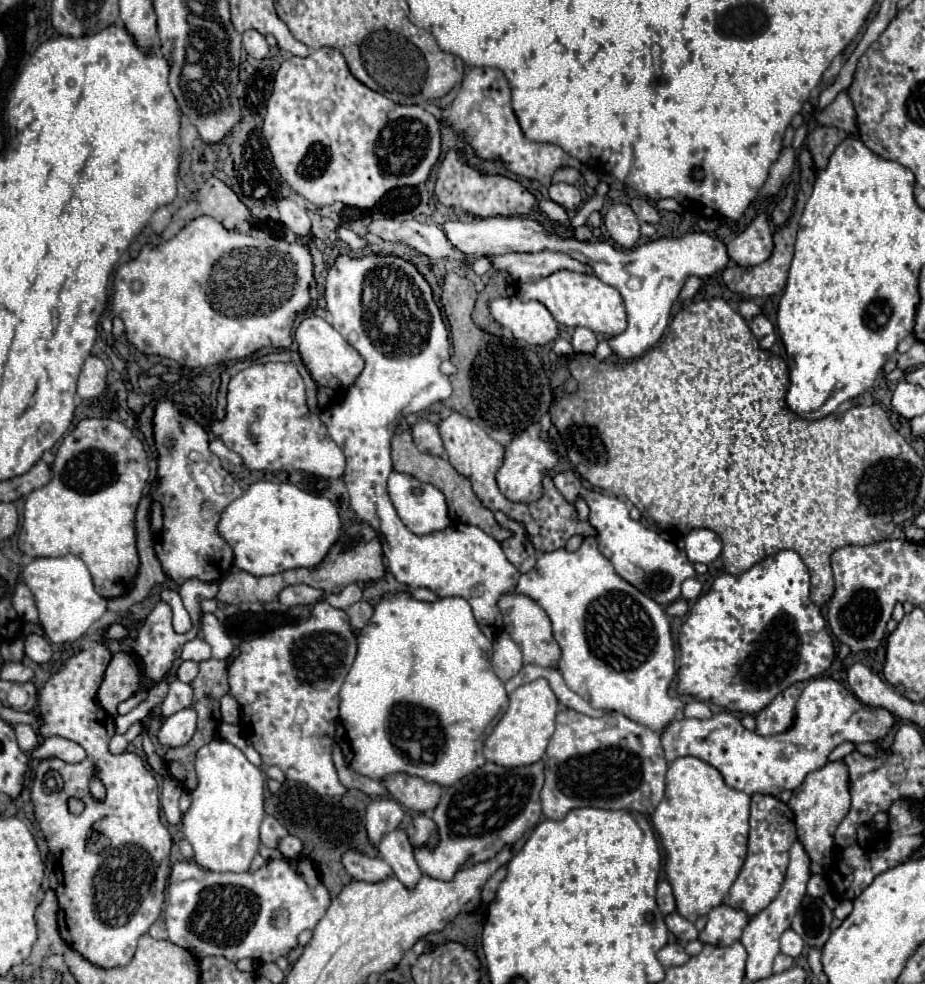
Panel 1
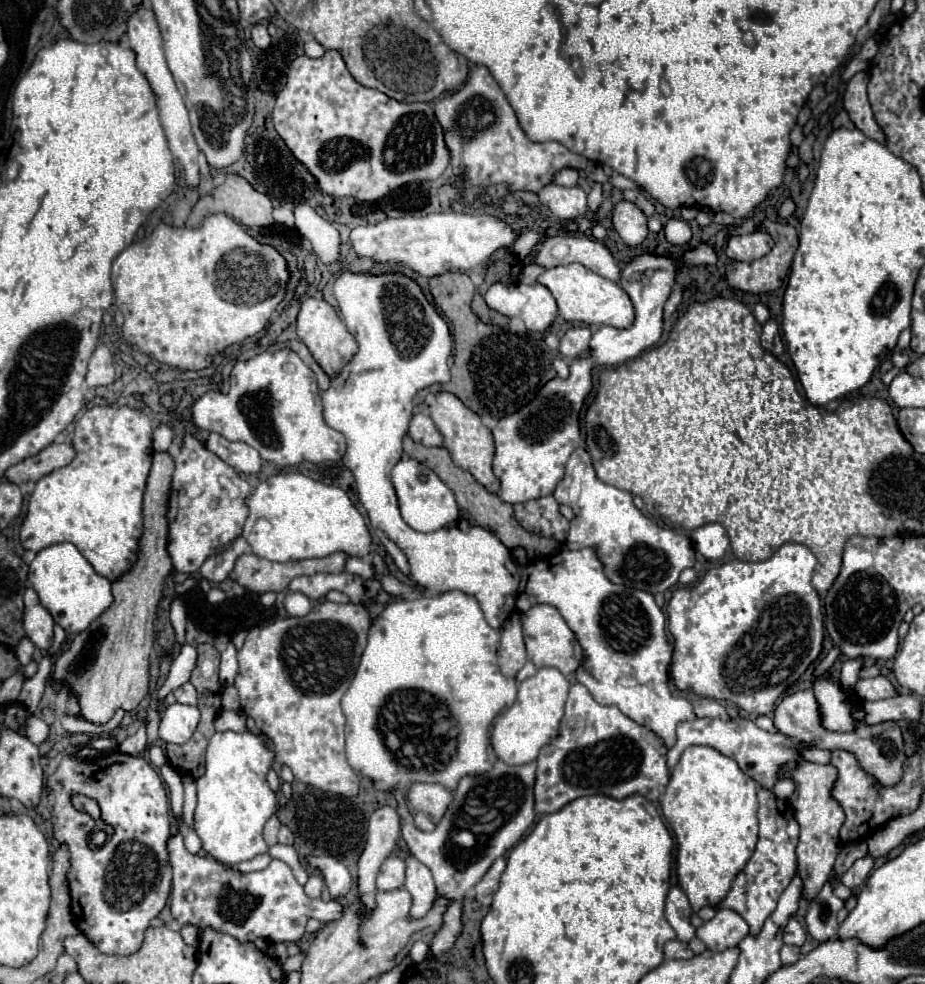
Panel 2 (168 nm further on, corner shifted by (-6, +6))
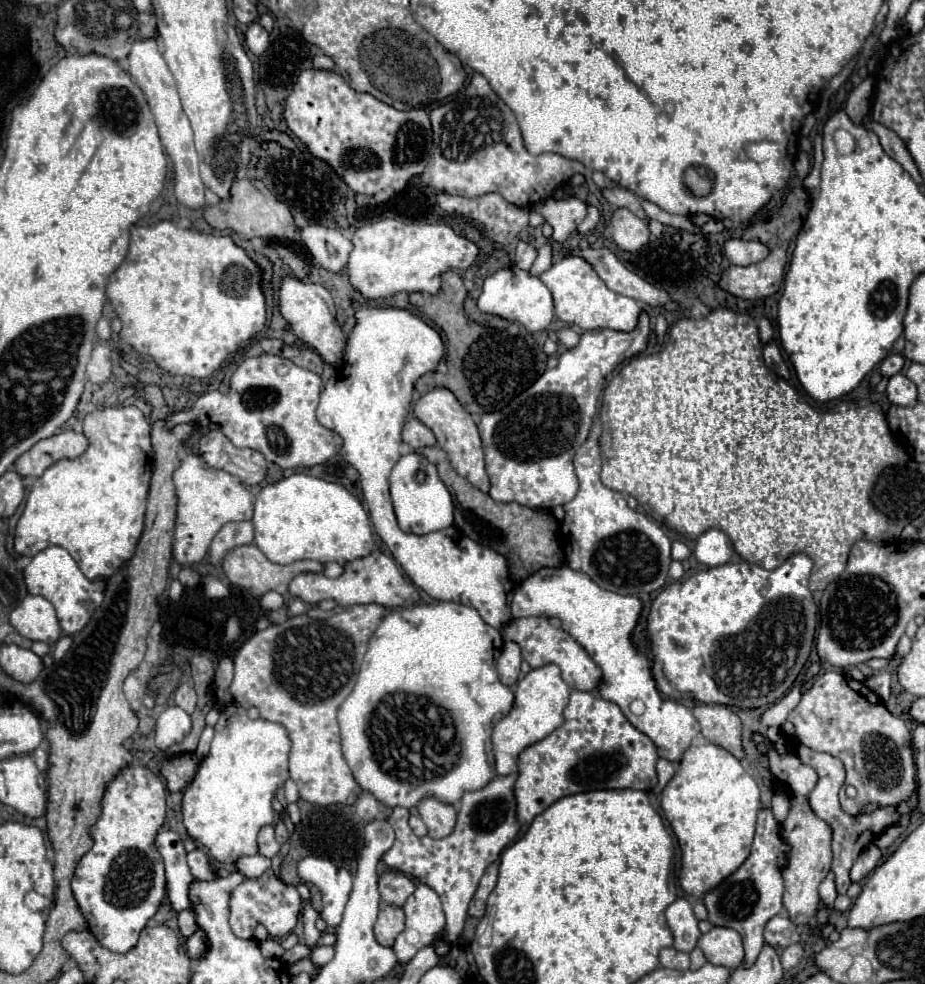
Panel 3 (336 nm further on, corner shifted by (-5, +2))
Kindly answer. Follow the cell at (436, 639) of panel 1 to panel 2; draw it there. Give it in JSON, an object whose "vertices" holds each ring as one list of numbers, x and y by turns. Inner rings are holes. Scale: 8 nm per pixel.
{"vertices":[[450,590,436,598,420,596,414,600,400,598,400,600,388,602,386,608,382,610,382,614,370,626,368,644,360,658,360,666,356,670,356,676,354,676,348,692,342,698,342,710,346,716,346,756,348,756,348,764,354,768,354,772,358,776,368,776,374,782,374,788,378,788,378,790,400,788,404,792,412,782,436,782,436,784,442,784,446,790,454,792,458,786,458,780,462,776,474,776,474,774,482,774,482,772,490,770,492,768,490,750,488,750,490,748,490,726,492,726,494,718,498,716,498,712,512,706,514,698,516,698,516,682,510,682,508,678,504,678,498,668,498,660,496,660,498,640,500,640,498,630,488,626,478,600,466,592]]}

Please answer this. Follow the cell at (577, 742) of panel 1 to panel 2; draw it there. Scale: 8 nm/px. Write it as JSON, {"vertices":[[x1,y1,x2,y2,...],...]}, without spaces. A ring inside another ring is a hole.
{"vertices":[[572,682,570,694,566,700,566,714,560,722,560,734,556,740,546,744,538,756,538,770,536,770,536,814,552,814,562,810,562,806,570,804,574,798,590,796,590,794,604,794,610,798,628,798,630,794,642,794,648,800,658,800,668,786,670,770,666,764,666,746,658,734,652,730,636,724,626,714,622,714,616,706,600,706,586,686]]}

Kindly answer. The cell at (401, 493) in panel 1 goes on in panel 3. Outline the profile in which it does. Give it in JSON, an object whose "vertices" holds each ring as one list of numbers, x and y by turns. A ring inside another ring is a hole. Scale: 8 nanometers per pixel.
{"vertices":[[417,452,401,456,401,460,391,470,391,500,399,528,411,534,429,534,435,530,449,528,453,524,453,498,447,486,439,480,437,468]]}

